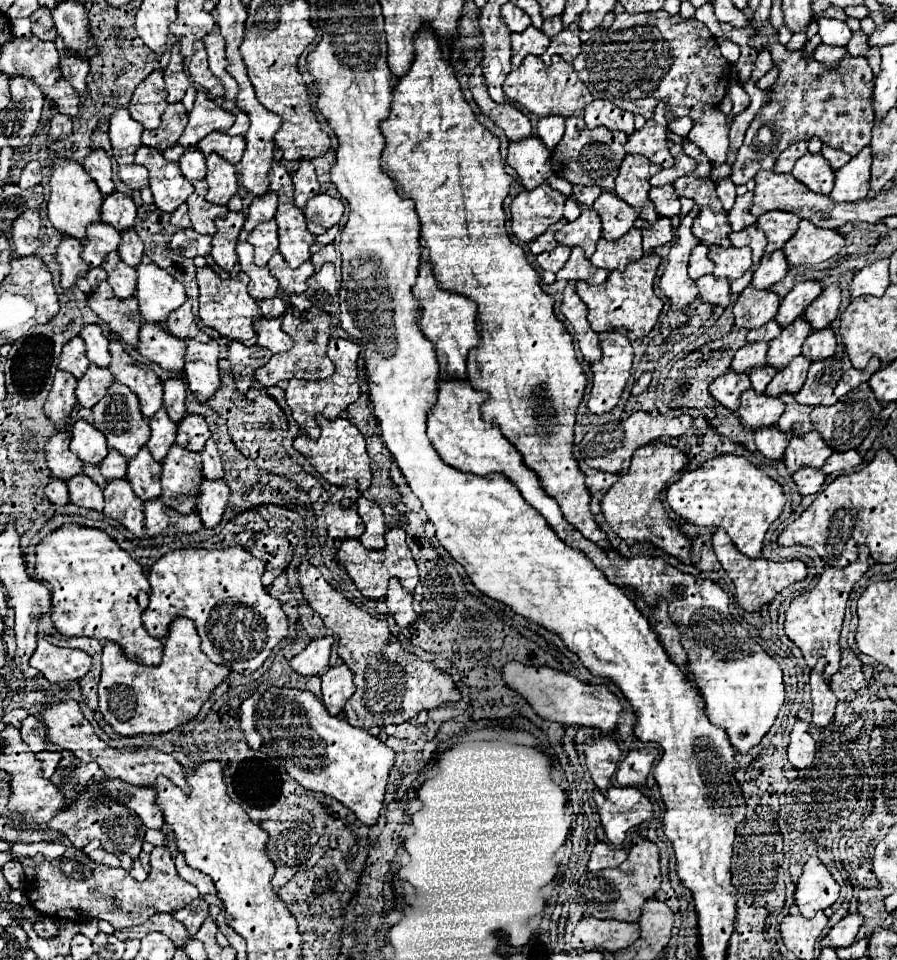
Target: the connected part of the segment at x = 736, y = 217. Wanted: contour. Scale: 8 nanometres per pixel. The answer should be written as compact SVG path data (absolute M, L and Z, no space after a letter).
M746 192L744 196L736 196L736 202L728 212L728 222L734 232L756 222L756 216L750 214L750 204L752 204L752 192Z

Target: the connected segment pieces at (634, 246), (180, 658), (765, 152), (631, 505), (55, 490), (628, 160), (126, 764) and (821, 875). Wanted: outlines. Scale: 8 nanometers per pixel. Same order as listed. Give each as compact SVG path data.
M632 228L630 232L626 232L626 236L622 236L622 240L608 242L608 240L600 238L590 262L594 266L606 268L606 270L624 270L628 262L634 262L644 254L640 242L642 242L640 228Z
M174 618L162 642L164 656L158 666L146 666L134 658L128 658L122 652L122 646L114 644L112 640L104 642L102 674L98 684L100 712L120 736L170 732L192 720L210 692L222 680L226 680L230 672L230 668L210 662L200 650L196 626L188 618Z
M770 22L760 28L750 44L758 50L762 46L770 48L772 60L780 66L780 78L772 90L774 94L784 96L774 96L748 126L736 162L732 164L734 184L746 184L758 174L758 170L774 168L780 152L784 152L794 142L810 140L810 136L818 136L824 144L830 144L852 156L870 144L870 130L874 124L874 110L870 104L872 70L864 56L846 56L846 60L842 60L836 70L828 70L812 56L802 56L802 50L784 50Z
M654 442L638 448L632 456L632 464L624 476L612 488L604 494L600 508L610 524L610 528L628 544L648 540L658 548L664 548L674 558L692 558L692 542L690 538L680 530L680 526L670 526L670 518L664 518L666 510L660 502L660 490L688 464L688 458L684 452L680 452L674 446Z
M52 478L50 484L46 486L46 496L48 496L48 500L54 502L54 504L66 504L66 502L70 502L70 498L68 498L68 488L66 488L66 480Z
M628 154L620 166L620 174L616 180L616 196L624 202L640 208L640 218L648 220L650 224L658 222L660 214L654 210L654 202L648 198L650 192L650 176L660 172L662 166L650 162L646 156Z
M62 700L62 702L50 702L42 708L42 720L46 724L46 738L56 748L72 750L80 760L96 762L108 778L122 778L124 782L138 784L138 786L154 786L154 780L158 774L166 776L170 782L174 782L184 792L190 792L190 786L184 780L184 768L166 752L158 748L140 748L140 750L128 750L128 748L112 748L102 738L96 736L92 724L84 718L80 712L80 706L76 700Z
M810 858L804 864L804 872L796 884L796 904L804 918L812 918L818 910L832 906L838 900L840 886L818 860Z

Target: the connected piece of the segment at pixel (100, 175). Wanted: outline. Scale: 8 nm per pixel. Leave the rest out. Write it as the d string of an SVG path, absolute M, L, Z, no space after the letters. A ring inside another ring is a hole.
M96 148L92 150L86 160L84 160L84 170L92 176L92 180L98 184L98 188L102 190L102 194L110 194L114 190L114 182L112 182L112 172L110 172L110 158L106 154L104 148Z

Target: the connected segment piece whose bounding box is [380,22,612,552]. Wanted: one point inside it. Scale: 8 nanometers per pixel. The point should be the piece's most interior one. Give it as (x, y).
(437, 153)

